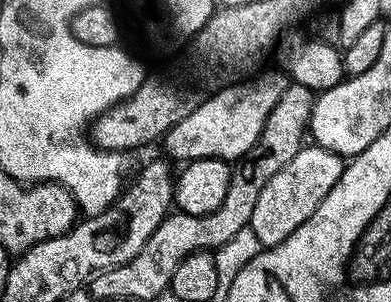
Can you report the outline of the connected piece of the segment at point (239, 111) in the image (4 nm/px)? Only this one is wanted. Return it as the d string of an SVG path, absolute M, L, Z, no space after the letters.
M262 72L252 79L228 85L226 89L211 94L203 104L195 107L195 111L191 111L191 115L187 115L187 119L179 119L179 123L175 123L175 127L165 134L163 146L170 153L168 156L180 163L212 157L233 163L244 157L251 147L255 147L263 131L263 123L267 123L267 115L271 115L287 86L286 74L276 72Z

